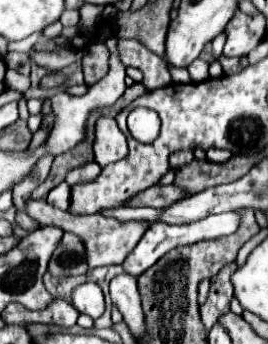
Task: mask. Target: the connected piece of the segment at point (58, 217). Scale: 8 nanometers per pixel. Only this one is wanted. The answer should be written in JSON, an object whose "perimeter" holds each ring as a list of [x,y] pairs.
{"perimeter":[[[29,200],[29,206],[25,206],[25,208],[27,208],[25,210],[27,216],[41,222],[41,226],[57,226],[57,228],[63,228],[65,232],[73,232],[73,234],[81,236],[85,242],[85,248],[87,248],[87,256],[89,256],[89,268],[123,264],[129,250],[133,250],[133,246],[141,240],[141,234],[145,234],[145,230],[149,228],[147,220],[119,222],[117,218],[107,218],[107,216],[81,216],[81,218],[77,218],[73,214],[65,214],[65,210],[49,206],[45,200]]]}

